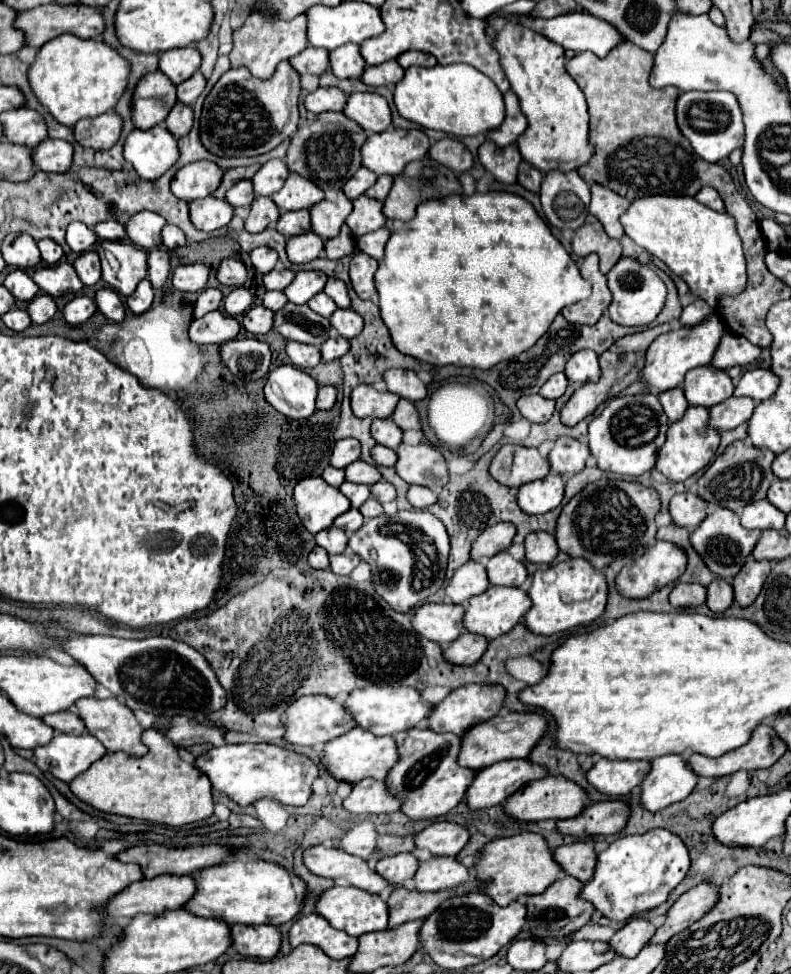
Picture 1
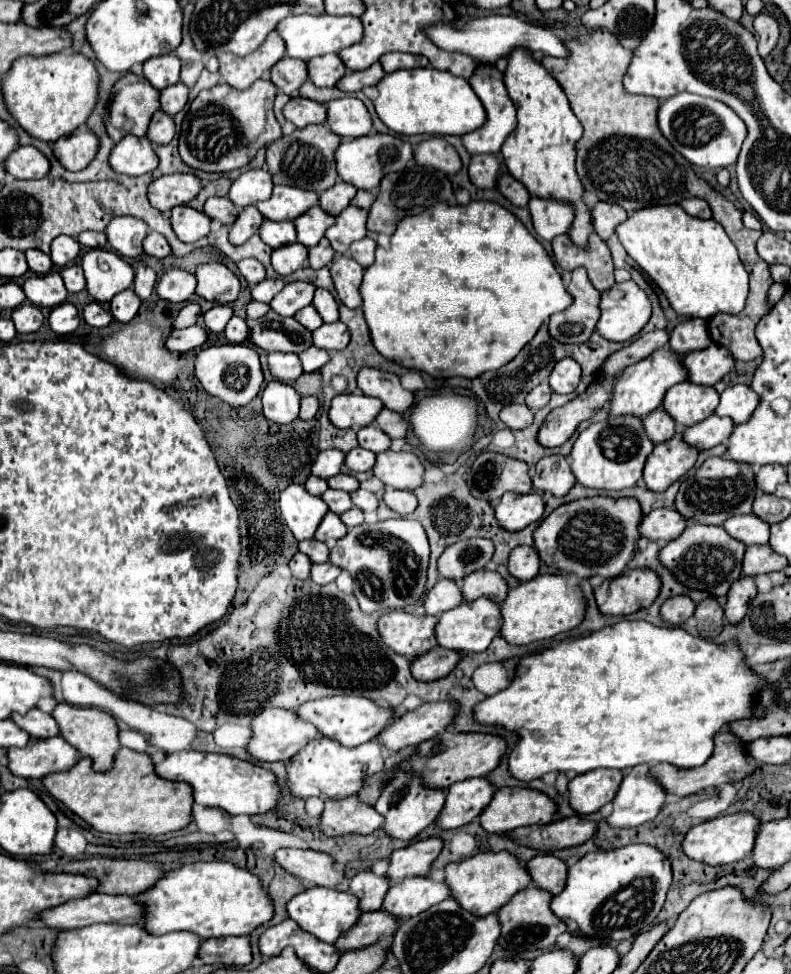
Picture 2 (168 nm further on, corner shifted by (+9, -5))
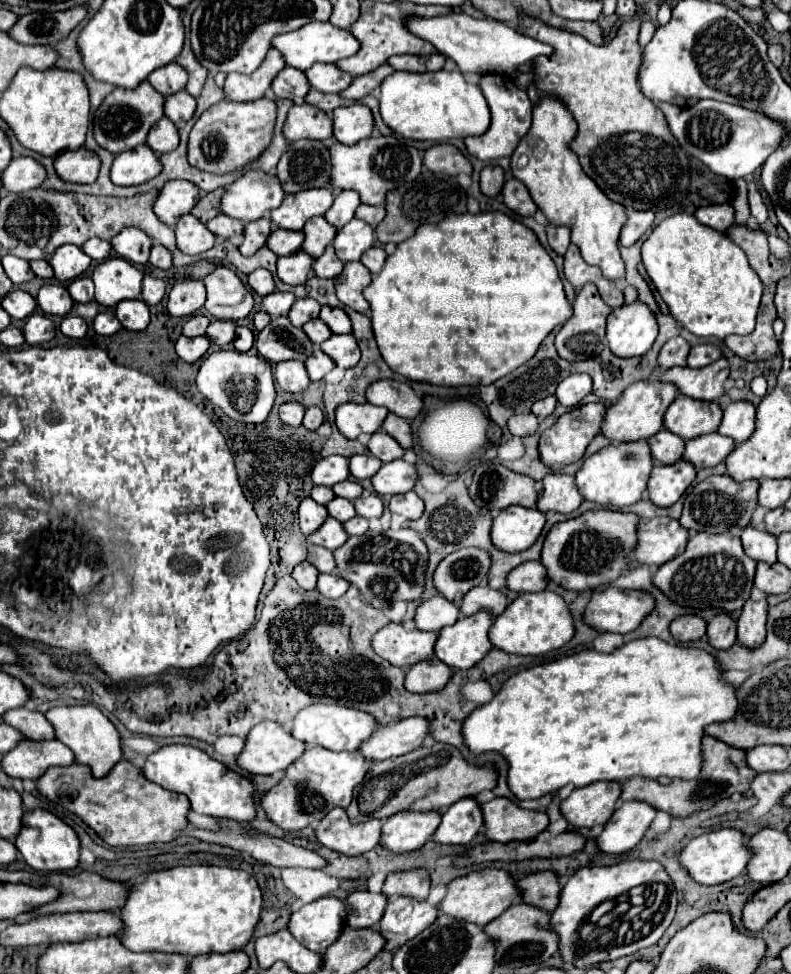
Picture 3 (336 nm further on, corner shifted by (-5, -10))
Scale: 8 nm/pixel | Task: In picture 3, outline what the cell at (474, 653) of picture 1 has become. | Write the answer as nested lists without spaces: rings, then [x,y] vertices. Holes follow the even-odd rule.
[[[424,660],[414,664],[406,674],[406,690],[410,692],[434,692],[450,682],[452,668],[446,668],[440,660]]]

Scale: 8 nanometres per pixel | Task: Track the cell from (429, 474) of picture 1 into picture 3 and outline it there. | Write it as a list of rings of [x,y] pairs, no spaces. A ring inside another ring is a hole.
[[[402,458],[382,464],[380,472],[372,476],[372,484],[378,494],[404,494],[418,482],[416,464],[408,464]]]

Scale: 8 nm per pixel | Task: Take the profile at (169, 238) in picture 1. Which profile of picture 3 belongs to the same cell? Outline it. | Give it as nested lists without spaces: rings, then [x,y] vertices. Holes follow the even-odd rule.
[[[154,244],[152,246],[152,252],[150,252],[150,264],[152,266],[158,266],[158,268],[172,268],[172,256],[170,256],[170,250],[168,248],[162,248],[160,244]]]

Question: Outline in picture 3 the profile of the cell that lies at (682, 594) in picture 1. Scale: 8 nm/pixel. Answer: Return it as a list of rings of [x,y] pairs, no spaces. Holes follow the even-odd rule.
[[[682,614],[670,624],[670,632],[680,642],[698,640],[706,634],[706,620],[698,614]]]

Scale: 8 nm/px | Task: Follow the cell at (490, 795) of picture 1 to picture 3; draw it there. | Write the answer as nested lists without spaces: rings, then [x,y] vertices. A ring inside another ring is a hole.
[[[462,798],[442,814],[442,822],[432,836],[440,844],[468,844],[484,826],[480,802],[476,798]]]

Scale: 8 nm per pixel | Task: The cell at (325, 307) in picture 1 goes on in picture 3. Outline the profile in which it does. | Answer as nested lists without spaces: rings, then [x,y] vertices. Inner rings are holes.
[[[314,318],[314,320],[310,320],[308,324],[304,324],[302,326],[302,330],[310,336],[310,340],[314,342],[314,344],[320,344],[320,342],[324,342],[326,338],[330,338],[330,328],[326,328],[326,324],[322,324],[322,320],[320,318]]]

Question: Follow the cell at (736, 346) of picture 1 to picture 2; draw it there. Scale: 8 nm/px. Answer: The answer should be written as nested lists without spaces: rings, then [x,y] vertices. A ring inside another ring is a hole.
[[[712,343],[704,351],[694,351],[682,359],[684,369],[688,371],[688,381],[696,385],[716,385],[724,375],[730,373],[734,361],[728,355],[726,347],[716,347]]]

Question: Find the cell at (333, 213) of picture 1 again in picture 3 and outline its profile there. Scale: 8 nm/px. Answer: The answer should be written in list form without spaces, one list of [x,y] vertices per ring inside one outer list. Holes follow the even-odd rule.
[[[314,216],[314,220],[310,220],[310,224],[304,228],[306,240],[302,244],[302,250],[306,250],[312,258],[322,256],[324,248],[334,240],[336,232],[338,230],[324,216]]]

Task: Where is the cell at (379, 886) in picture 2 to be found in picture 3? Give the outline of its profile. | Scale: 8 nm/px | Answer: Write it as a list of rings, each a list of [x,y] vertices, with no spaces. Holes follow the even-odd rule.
[[[358,890],[346,898],[346,904],[350,908],[350,918],[346,920],[346,926],[350,928],[372,928],[382,918],[382,912],[388,904],[386,894]]]

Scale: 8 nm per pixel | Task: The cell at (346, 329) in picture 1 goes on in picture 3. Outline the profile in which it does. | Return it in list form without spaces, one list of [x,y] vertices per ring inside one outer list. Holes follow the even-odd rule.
[[[332,334],[328,340],[320,344],[320,348],[340,368],[352,368],[360,360],[360,348],[358,342],[354,340],[354,334]]]

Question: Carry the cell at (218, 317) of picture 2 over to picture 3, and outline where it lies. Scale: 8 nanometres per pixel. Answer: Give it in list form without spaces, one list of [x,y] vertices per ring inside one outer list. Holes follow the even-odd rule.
[[[214,320],[208,330],[206,330],[206,336],[210,336],[210,340],[218,346],[224,346],[224,344],[230,344],[234,340],[234,330],[236,330],[236,324],[232,320]]]

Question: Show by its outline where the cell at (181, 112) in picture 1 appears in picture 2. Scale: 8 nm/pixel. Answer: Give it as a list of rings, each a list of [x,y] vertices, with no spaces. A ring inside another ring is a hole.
[[[156,111],[152,121],[150,121],[146,137],[152,139],[152,143],[158,143],[158,145],[170,143],[172,137],[174,137],[174,121],[172,121],[172,117],[164,115],[164,111]]]

